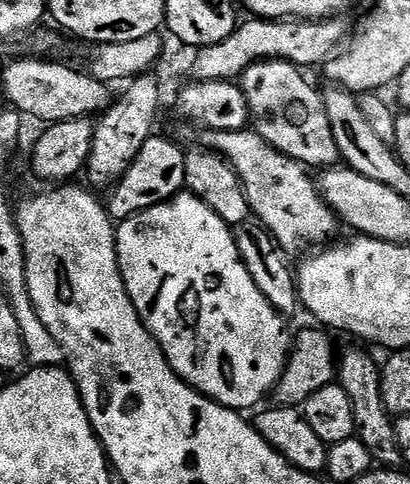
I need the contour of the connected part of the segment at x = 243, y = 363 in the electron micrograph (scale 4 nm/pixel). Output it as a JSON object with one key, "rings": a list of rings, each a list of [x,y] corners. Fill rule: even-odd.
{"rings":[[[183,190],[168,202],[160,202],[160,206],[152,206],[141,212],[139,216],[121,221],[117,225],[116,235],[118,237],[118,269],[122,271],[122,281],[126,287],[126,292],[132,298],[142,323],[146,325],[146,329],[150,331],[162,348],[166,361],[174,367],[174,373],[185,380],[195,392],[201,392],[203,396],[216,401],[217,404],[224,405],[225,408],[247,410],[246,408],[255,407],[254,409],[257,409],[259,407],[257,404],[266,395],[269,397],[275,391],[278,380],[286,368],[287,360],[292,351],[292,332],[286,329],[287,317],[275,310],[272,302],[268,302],[268,298],[264,298],[264,294],[260,294],[256,282],[252,282],[252,274],[248,274],[248,270],[238,253],[231,225],[226,224],[220,218],[220,214],[208,210],[208,206],[204,206],[204,202],[200,202],[200,198],[196,198],[190,192]]]}

